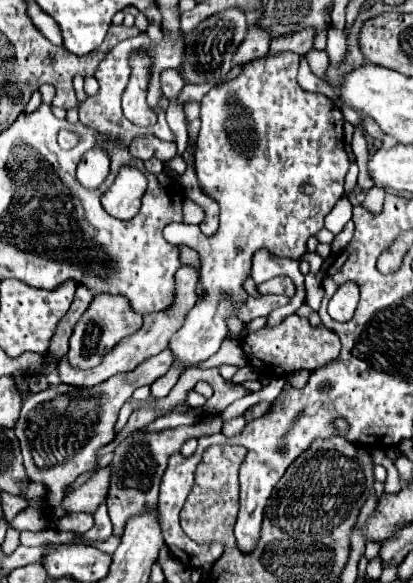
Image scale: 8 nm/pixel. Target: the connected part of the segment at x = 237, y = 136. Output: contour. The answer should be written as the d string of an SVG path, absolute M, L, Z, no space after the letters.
M290 50L266 54L242 64L242 70L234 80L216 84L202 100L196 172L204 190L208 190L208 196L216 198L220 204L220 228L214 236L203 236L198 225L176 222L163 230L167 242L194 248L202 262L204 296L188 312L184 326L170 340L170 350L184 368L190 368L218 352L228 334L228 318L238 316L238 310L248 300L248 292L242 286L252 272L254 252L266 248L274 256L298 260L306 254L306 240L324 228L324 216L344 196L344 176L350 166L342 134L344 116L330 98L300 88L296 82L298 62L300 56Z

